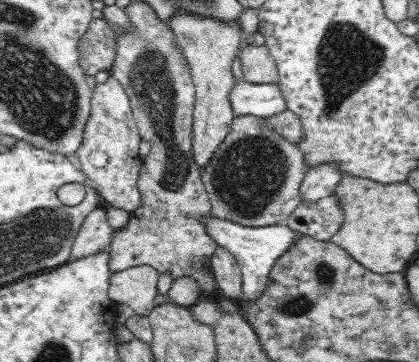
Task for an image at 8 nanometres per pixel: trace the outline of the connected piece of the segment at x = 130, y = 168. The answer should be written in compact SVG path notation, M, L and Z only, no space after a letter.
M111 73L106 81L96 83L92 89L91 113L83 137L82 146L73 158L80 171L109 206L134 211L140 205L137 183L142 159L139 152L141 133L133 118L127 93Z

